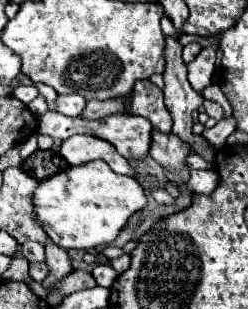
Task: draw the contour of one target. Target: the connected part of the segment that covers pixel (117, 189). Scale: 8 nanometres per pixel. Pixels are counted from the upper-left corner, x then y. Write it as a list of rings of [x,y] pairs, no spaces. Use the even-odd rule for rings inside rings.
[[[37,150],[21,164],[21,168],[33,178],[43,180],[33,196],[35,214],[49,238],[67,250],[89,250],[113,242],[129,216],[147,204],[143,186],[131,176],[115,174],[107,162],[93,160],[69,168],[67,160],[55,150]]]

